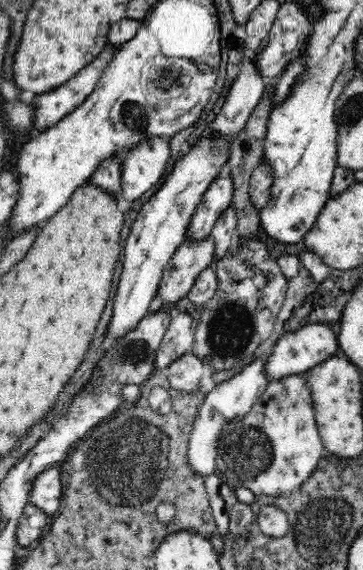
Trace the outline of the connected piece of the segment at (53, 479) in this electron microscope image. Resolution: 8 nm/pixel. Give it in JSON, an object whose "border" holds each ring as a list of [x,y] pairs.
{"border":[[[53,464],[43,473],[39,473],[33,481],[31,493],[29,493],[29,504],[37,506],[50,517],[54,517],[61,505],[63,495],[63,483],[61,481],[61,464]]]}

